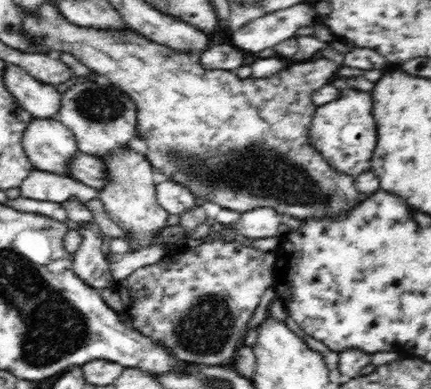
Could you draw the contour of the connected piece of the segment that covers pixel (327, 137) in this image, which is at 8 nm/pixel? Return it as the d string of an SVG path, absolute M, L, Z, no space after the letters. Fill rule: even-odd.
M344 89L336 101L317 106L309 129L309 143L336 171L352 178L370 172L376 147L376 123L372 117L372 97L366 91Z

